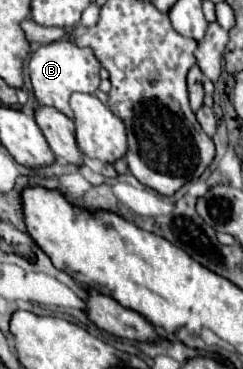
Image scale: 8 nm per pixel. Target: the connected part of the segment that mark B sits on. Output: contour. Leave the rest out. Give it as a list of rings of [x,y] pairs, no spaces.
[[[59,40],[59,42],[51,42],[51,44],[37,48],[29,62],[31,86],[33,86],[37,104],[51,106],[51,108],[63,112],[65,116],[73,118],[73,112],[69,108],[69,96],[73,92],[81,92],[97,96],[109,108],[105,100],[107,95],[99,89],[99,70],[101,70],[101,64],[93,56],[93,52],[89,48],[75,46],[71,40]]]

